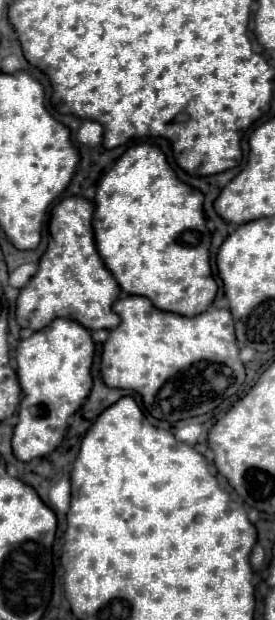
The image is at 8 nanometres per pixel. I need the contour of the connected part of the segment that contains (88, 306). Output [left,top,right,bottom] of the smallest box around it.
[17,196,121,330]

